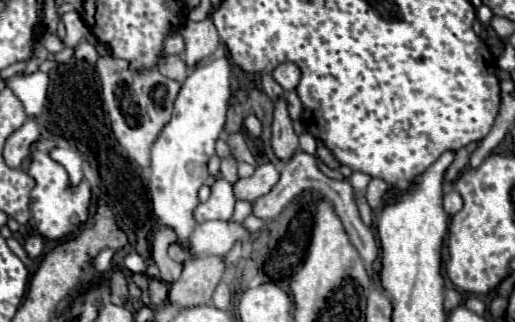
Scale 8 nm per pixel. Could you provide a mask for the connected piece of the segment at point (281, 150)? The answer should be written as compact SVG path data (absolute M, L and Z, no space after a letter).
M284 97L274 101L274 123L272 123L272 149L282 161L290 159L298 149L298 135L294 133L292 119Z

